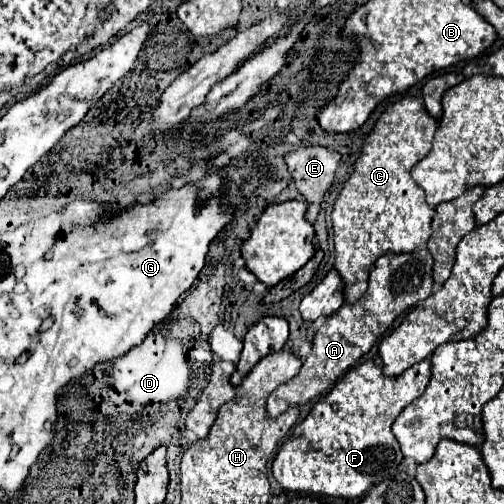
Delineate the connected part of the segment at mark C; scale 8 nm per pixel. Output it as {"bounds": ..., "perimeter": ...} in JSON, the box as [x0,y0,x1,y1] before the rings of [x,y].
{"bounds":[332,97,436,303],"perimeter":[[[404,97],[390,105],[384,115],[374,125],[374,131],[368,135],[362,155],[354,165],[352,177],[344,183],[332,211],[332,229],[334,229],[334,245],[336,245],[336,271],[344,281],[344,299],[346,303],[356,303],[366,293],[366,281],[370,267],[374,261],[386,253],[412,253],[428,243],[432,237],[430,221],[434,217],[434,209],[426,207],[422,189],[410,177],[412,165],[426,157],[430,151],[432,137],[436,133],[436,119],[430,117],[422,105],[422,99]]]}

